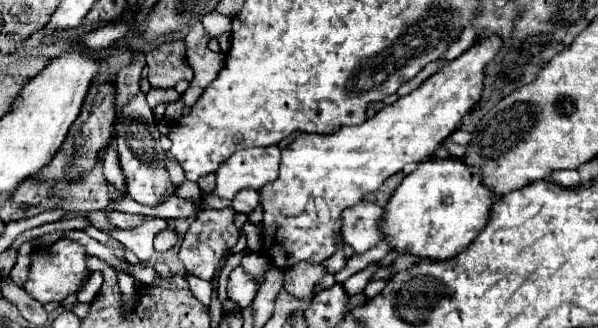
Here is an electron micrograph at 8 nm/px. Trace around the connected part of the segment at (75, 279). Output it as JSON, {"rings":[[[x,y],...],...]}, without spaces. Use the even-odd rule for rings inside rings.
{"rings":[[[61,239],[53,245],[43,245],[43,247],[33,249],[31,265],[29,265],[29,279],[27,279],[23,289],[39,303],[63,301],[67,295],[77,293],[81,289],[81,285],[89,273],[91,271],[87,267],[85,247],[73,239]]]}

